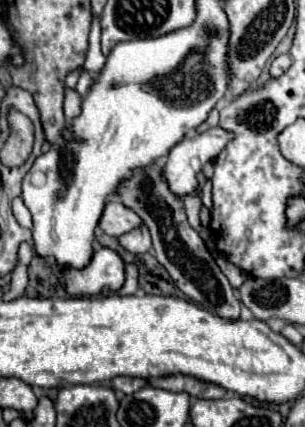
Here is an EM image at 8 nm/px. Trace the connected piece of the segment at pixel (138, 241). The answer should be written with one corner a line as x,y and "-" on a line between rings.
140,225
128,233
124,233
120,237
120,243
126,251
130,253
136,253
136,255
142,255
142,253
148,253
150,247
152,247
152,239
150,239
150,233
148,233
148,227

